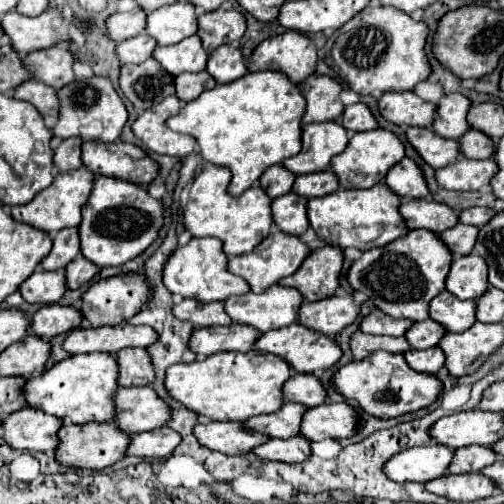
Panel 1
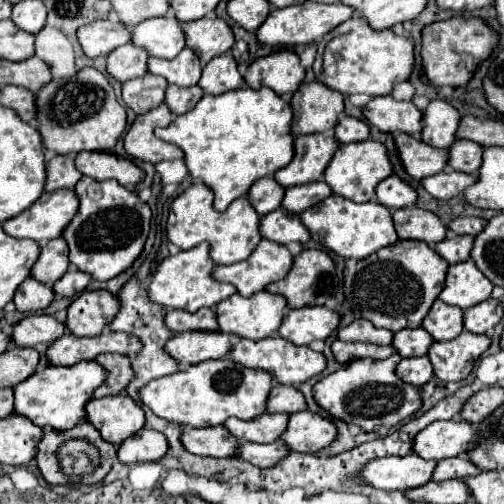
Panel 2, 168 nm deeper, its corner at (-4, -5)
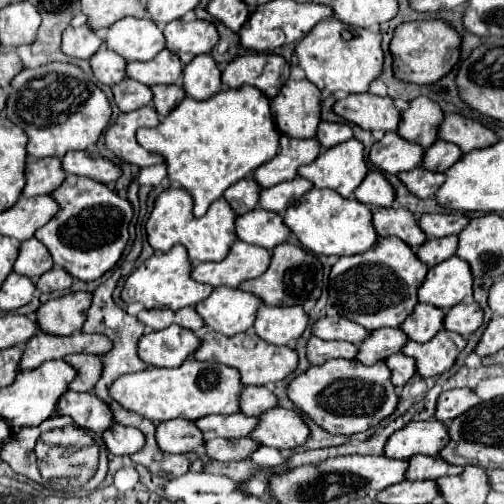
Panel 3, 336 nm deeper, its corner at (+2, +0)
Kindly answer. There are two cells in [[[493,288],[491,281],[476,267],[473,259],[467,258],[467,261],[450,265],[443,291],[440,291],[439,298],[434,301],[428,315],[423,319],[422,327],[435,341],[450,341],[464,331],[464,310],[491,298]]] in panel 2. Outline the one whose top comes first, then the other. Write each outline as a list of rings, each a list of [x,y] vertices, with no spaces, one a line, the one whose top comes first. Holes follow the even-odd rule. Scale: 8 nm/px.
[[[467,258],[467,261],[448,267],[439,299],[447,305],[466,310],[491,298],[493,288],[491,281],[476,267],[475,261]]]
[[[438,298],[423,319],[422,327],[435,341],[450,341],[464,331],[463,316],[464,309],[447,305]]]

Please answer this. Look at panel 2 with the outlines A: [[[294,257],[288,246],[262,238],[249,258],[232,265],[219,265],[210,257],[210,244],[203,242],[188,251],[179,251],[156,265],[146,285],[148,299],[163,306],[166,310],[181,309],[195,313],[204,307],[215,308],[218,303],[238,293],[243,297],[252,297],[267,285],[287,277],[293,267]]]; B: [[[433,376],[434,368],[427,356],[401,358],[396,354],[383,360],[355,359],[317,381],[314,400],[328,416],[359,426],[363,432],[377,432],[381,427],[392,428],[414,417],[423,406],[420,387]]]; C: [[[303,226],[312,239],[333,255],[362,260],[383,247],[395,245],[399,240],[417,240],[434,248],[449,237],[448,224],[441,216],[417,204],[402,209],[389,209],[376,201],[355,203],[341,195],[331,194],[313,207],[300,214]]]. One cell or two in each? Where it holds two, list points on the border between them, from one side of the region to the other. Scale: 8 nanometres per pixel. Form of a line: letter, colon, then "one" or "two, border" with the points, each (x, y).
A: two, border (215, 265), (212, 270), (214, 278), (233, 285), (237, 292)
B: two, border (402, 358), (396, 366), (396, 374), (406, 382), (419, 388)
C: two, border (392, 210), (391, 218), (394, 231), (399, 239)

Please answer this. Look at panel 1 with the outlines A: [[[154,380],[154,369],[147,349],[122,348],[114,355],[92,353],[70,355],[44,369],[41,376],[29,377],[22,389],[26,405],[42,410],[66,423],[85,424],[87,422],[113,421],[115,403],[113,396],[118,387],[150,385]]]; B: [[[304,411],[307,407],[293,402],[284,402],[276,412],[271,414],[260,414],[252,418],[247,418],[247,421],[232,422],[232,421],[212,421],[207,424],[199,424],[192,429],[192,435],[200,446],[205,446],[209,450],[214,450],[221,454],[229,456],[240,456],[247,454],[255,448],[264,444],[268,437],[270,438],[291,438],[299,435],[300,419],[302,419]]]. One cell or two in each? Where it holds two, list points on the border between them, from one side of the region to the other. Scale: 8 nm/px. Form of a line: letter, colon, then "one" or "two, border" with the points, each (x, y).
A: two, border (114, 355), (115, 363), (118, 366), (116, 377), (118, 386)
B: two, border (243, 423), (242, 425), (246, 429), (268, 436)

